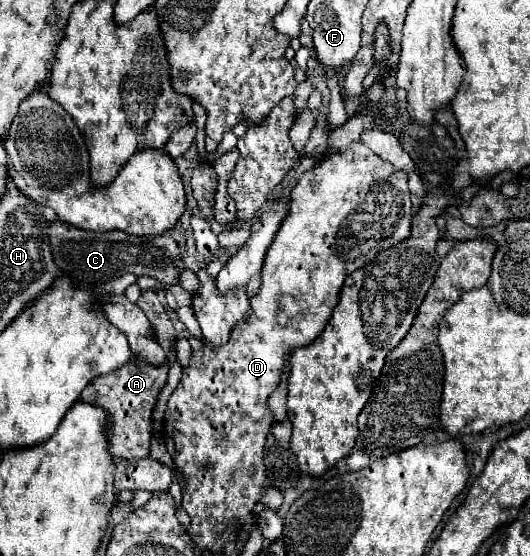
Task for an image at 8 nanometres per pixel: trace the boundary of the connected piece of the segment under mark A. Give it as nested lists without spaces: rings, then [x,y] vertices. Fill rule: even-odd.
[[[139,357],[131,359],[123,367],[95,377],[81,393],[79,401],[91,403],[97,407],[103,407],[109,411],[111,423],[107,427],[107,439],[109,439],[109,451],[113,457],[121,459],[135,459],[135,457],[147,457],[149,455],[149,439],[151,439],[151,411],[155,407],[157,395],[163,389],[167,381],[169,371],[169,359],[163,361],[165,365],[151,365]]]

